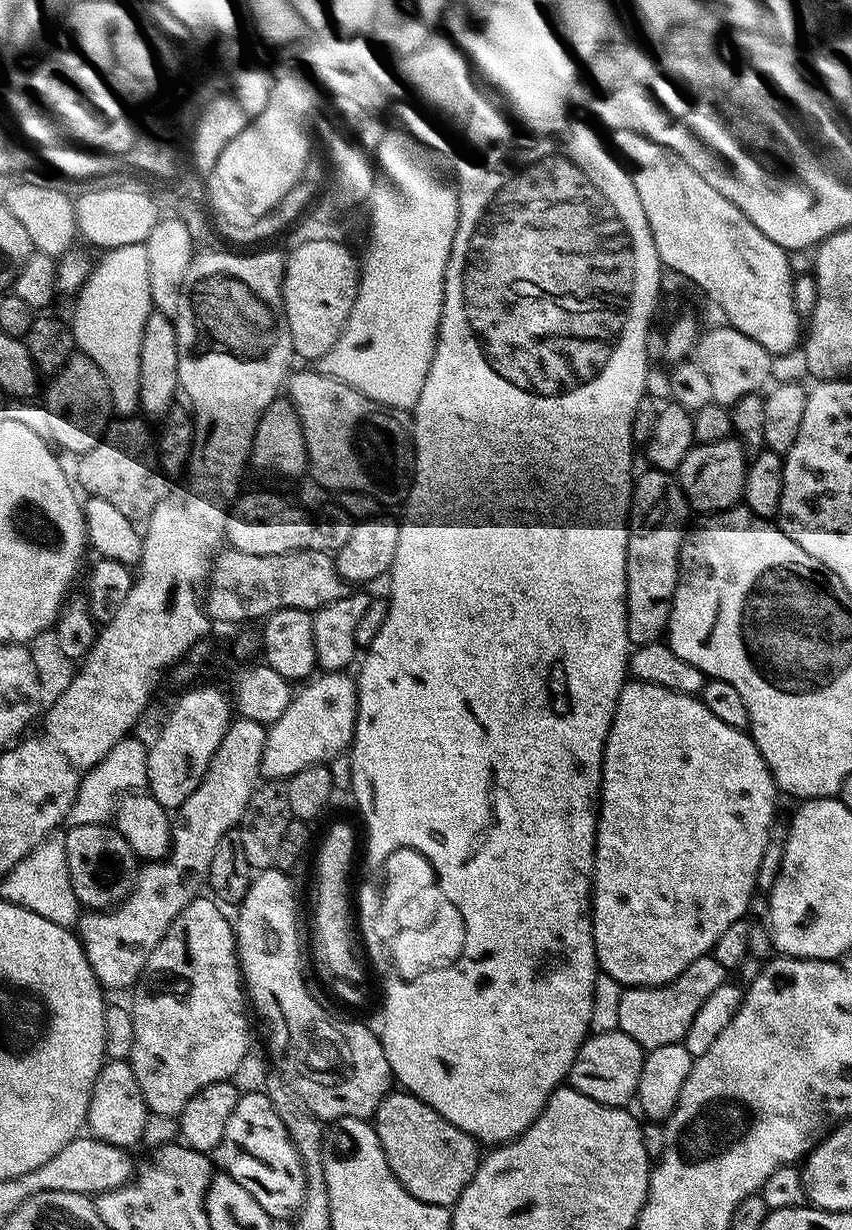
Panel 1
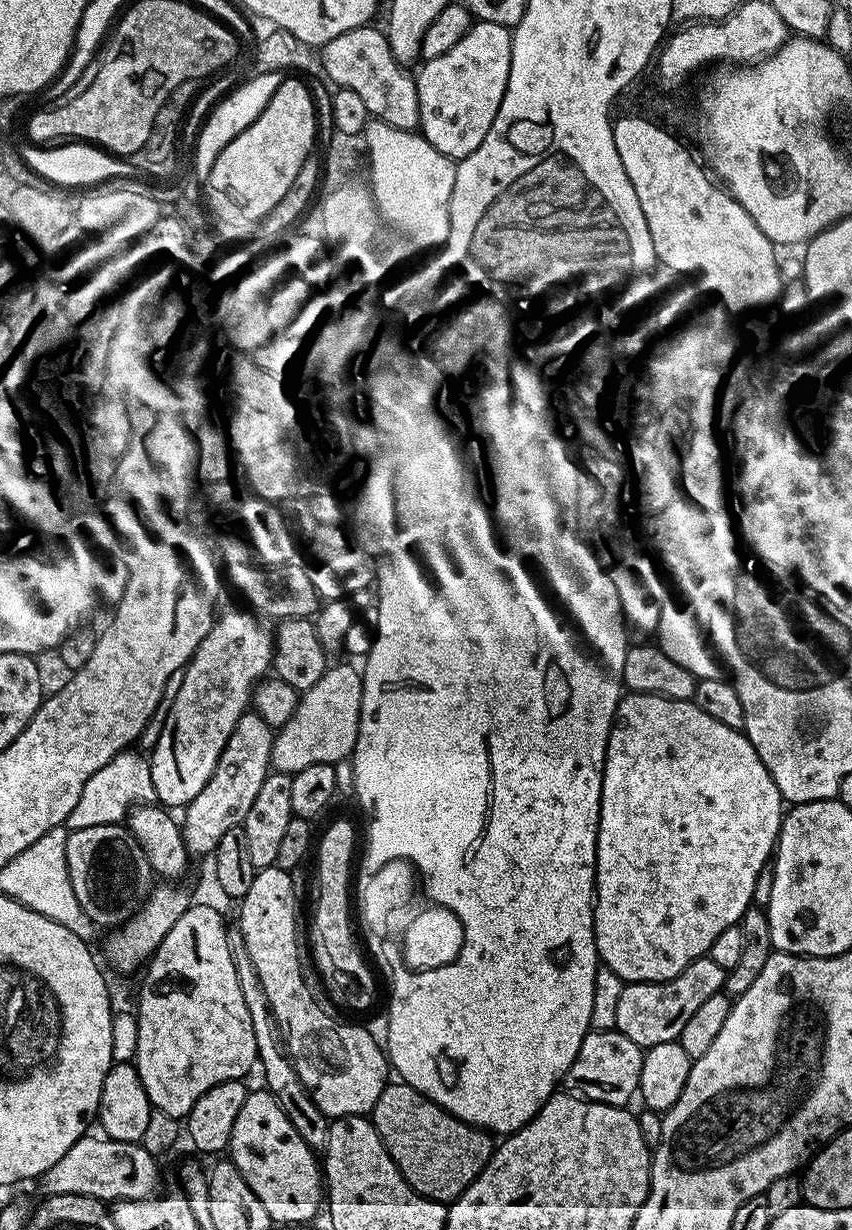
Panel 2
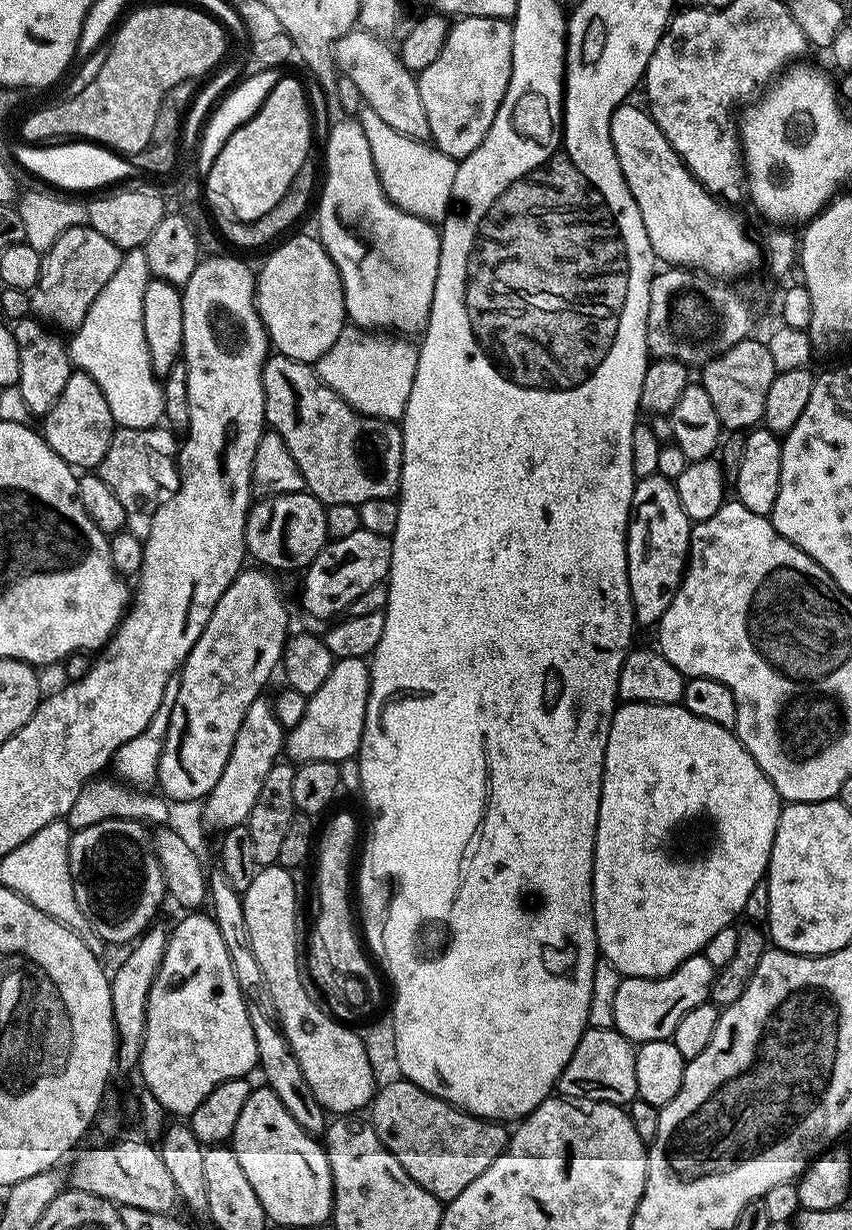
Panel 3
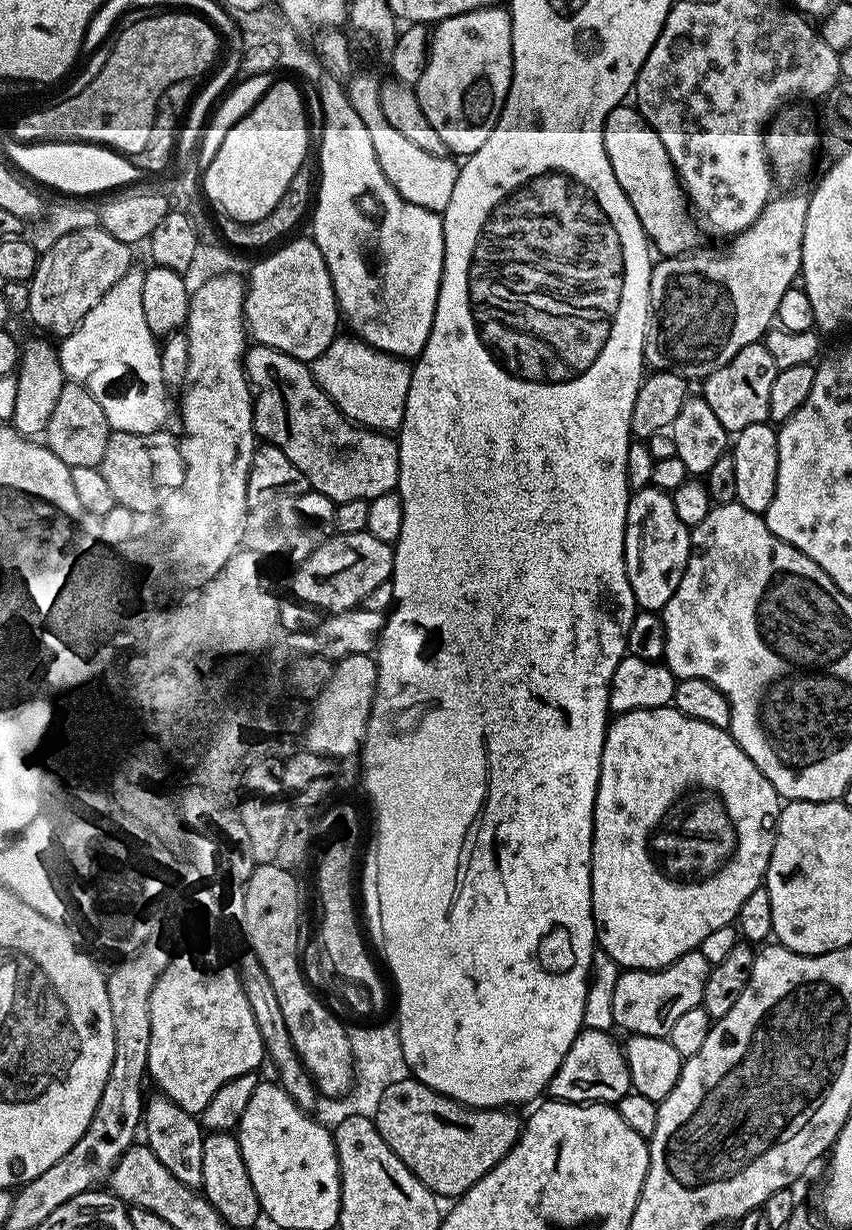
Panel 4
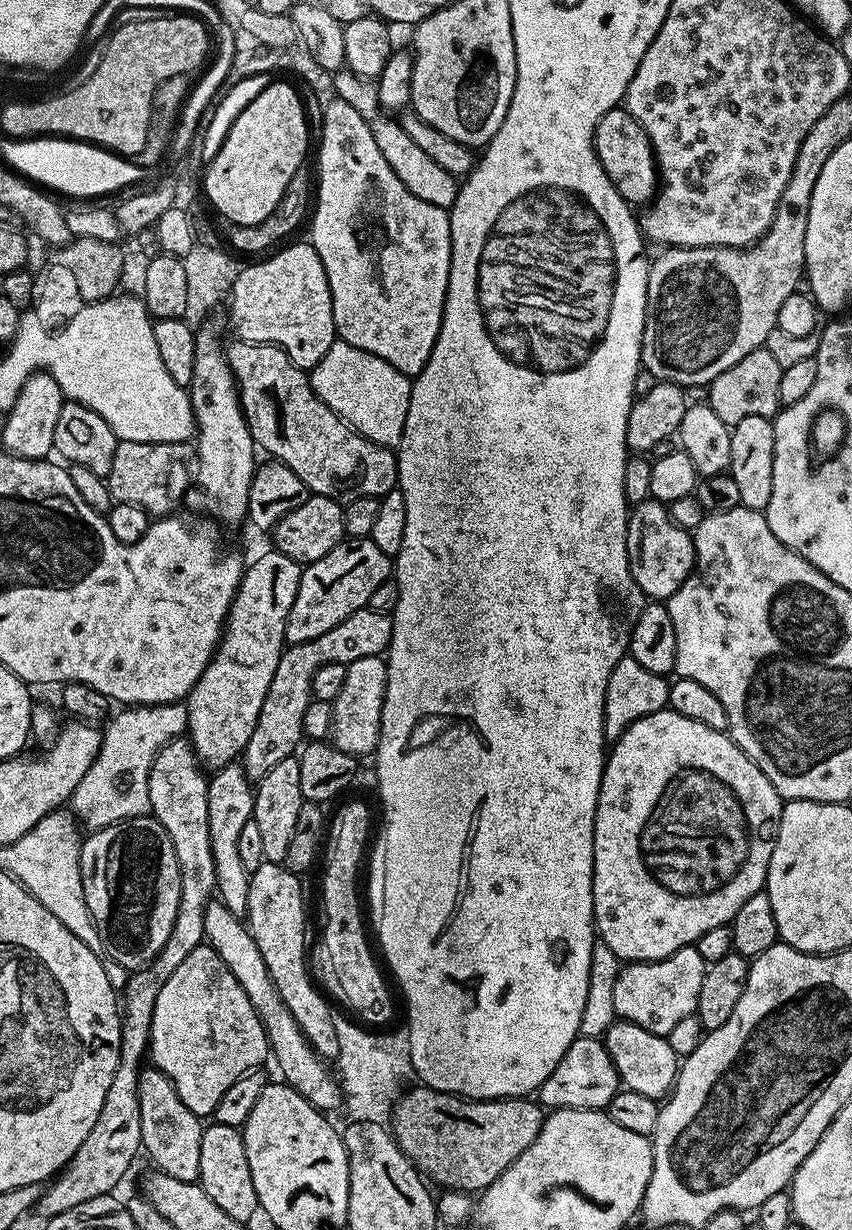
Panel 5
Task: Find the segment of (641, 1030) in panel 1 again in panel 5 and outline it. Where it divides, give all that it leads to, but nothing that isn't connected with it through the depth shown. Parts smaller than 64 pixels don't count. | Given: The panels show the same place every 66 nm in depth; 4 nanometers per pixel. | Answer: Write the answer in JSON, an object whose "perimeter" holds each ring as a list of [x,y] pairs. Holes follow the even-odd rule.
{"perimeter":[[[694,946],[670,954],[670,958],[625,963],[618,974],[618,982],[614,982],[614,1010],[617,1017],[621,1021],[636,1023],[643,1030],[652,1031],[658,1036],[668,1037],[677,1022],[682,1022],[682,1018],[695,1013],[698,990],[702,990],[705,967],[706,961]]]}

